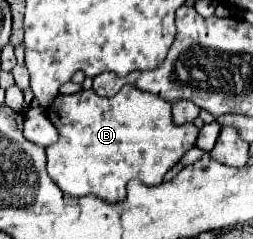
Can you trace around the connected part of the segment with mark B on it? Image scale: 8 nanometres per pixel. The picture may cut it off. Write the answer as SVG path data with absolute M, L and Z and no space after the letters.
M131 86L111 98L99 98L93 90L57 96L45 112L59 132L59 140L45 146L53 182L69 196L95 194L107 202L123 200L125 184L133 178L149 186L161 184L163 176L195 146L199 134L195 124L173 124L167 100Z

